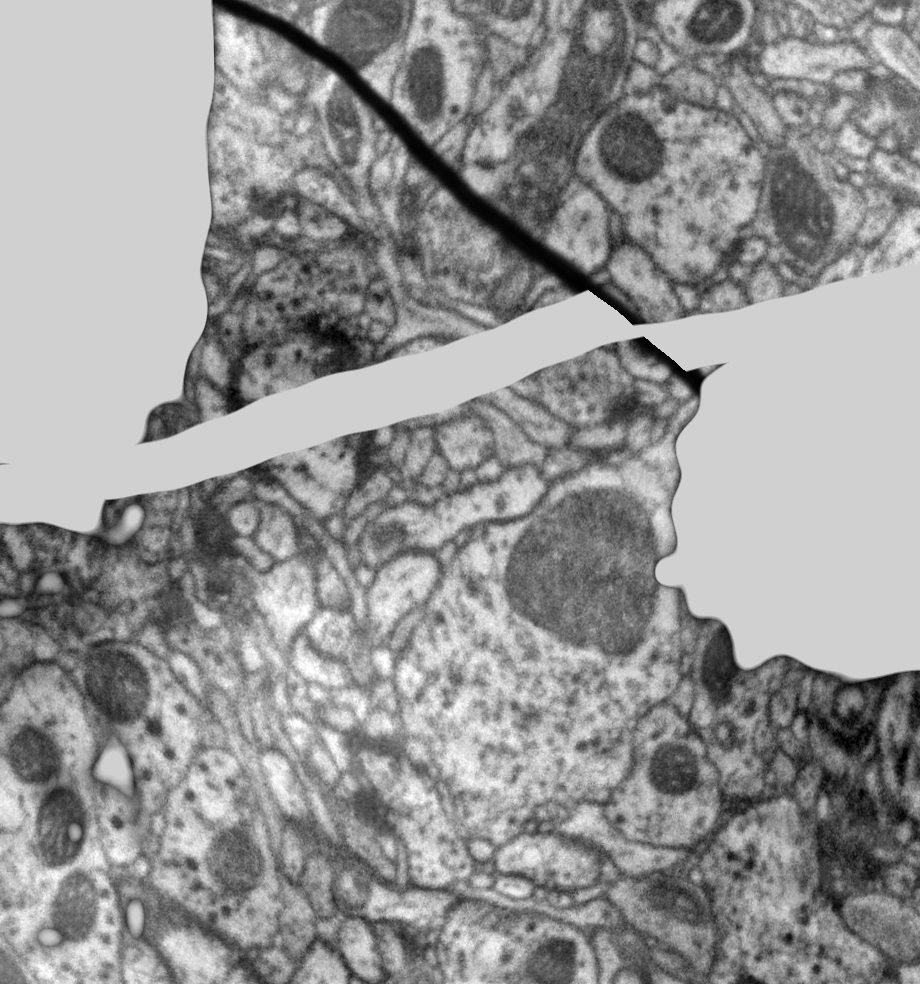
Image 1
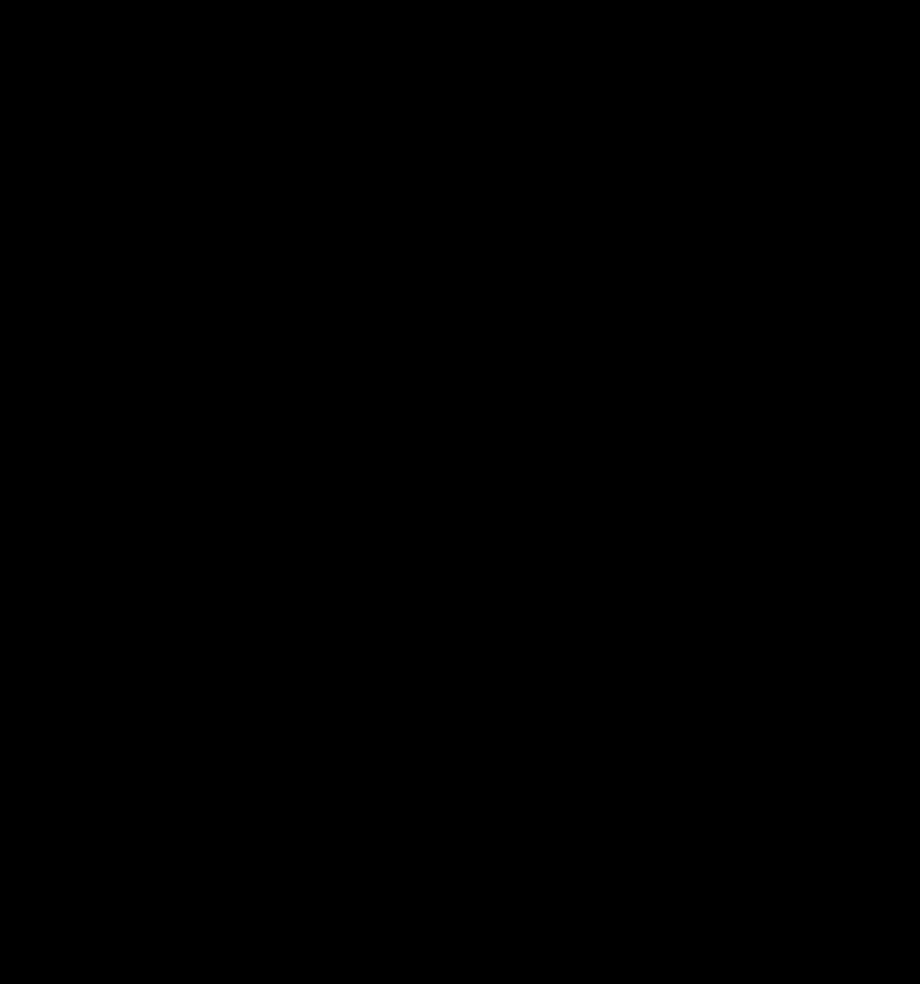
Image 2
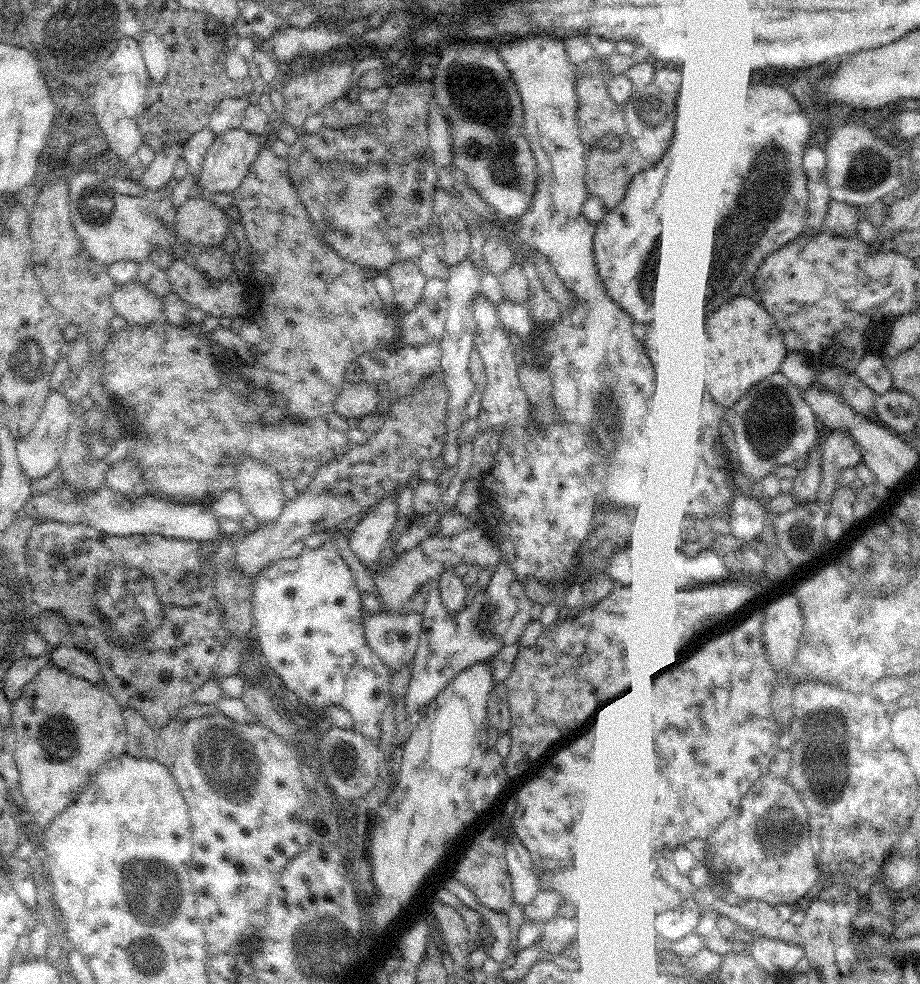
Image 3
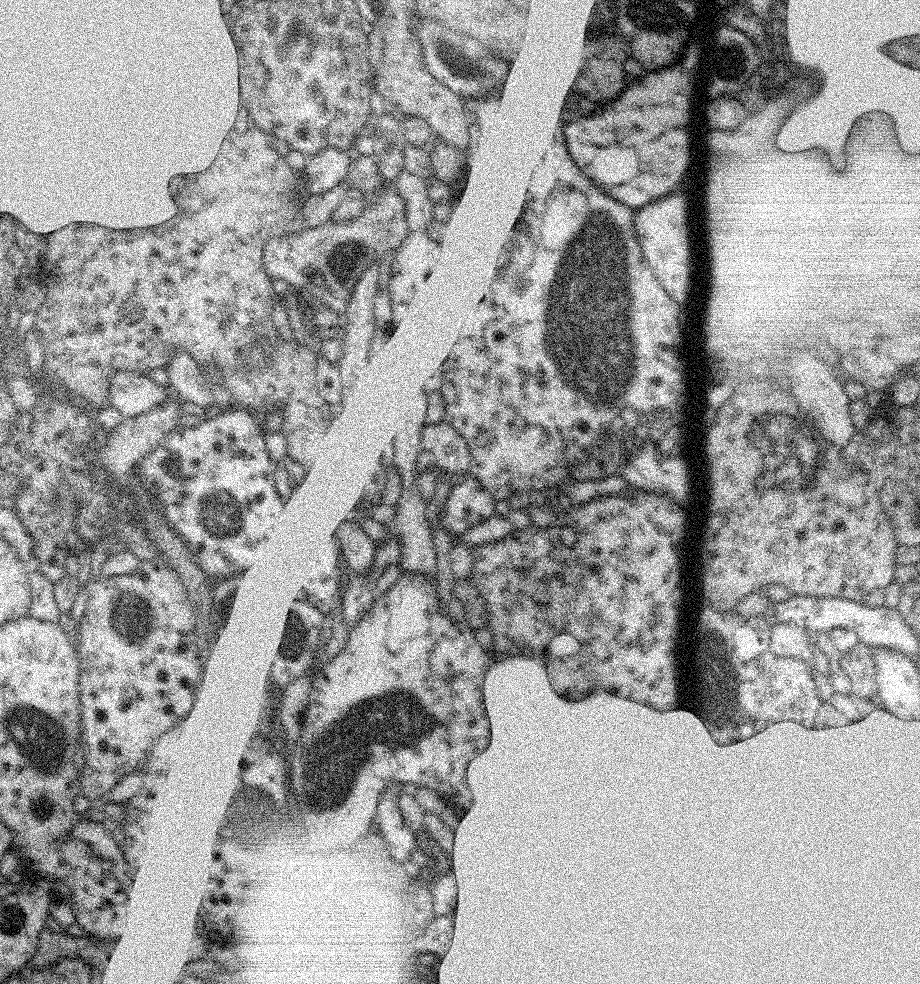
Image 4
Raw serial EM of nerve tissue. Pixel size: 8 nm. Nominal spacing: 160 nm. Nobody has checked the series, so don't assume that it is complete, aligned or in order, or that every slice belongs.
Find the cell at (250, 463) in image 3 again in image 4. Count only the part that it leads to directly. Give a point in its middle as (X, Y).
(185, 373)

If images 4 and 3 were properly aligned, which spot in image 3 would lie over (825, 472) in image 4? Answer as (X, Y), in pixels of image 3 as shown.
(918, 558)

